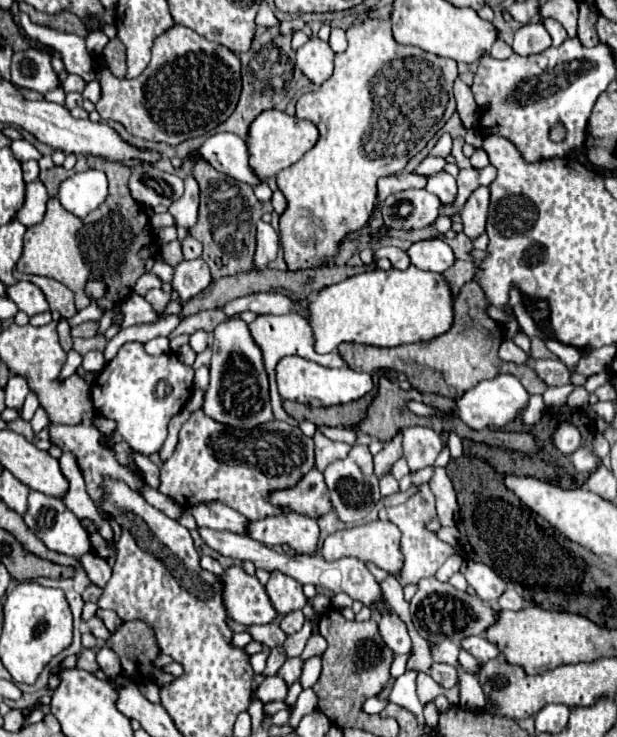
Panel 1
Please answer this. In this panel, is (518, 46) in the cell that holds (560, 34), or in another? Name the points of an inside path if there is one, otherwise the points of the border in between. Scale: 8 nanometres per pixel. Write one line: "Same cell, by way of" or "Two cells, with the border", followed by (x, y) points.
Two cells, with the border (543, 22), (546, 31), (550, 33), (550, 37), (552, 38), (552, 46)

